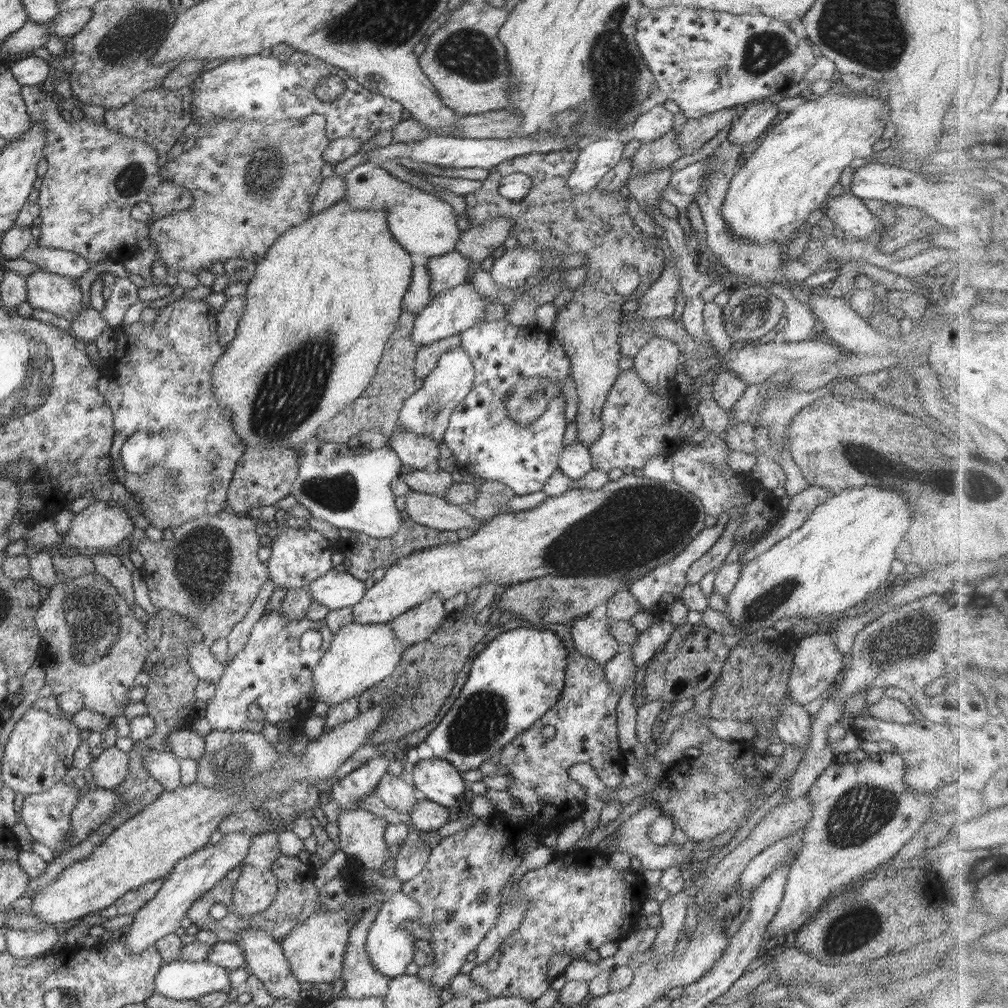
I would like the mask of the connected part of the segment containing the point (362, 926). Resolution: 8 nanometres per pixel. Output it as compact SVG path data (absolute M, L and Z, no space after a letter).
M384 899L377 900L350 930L347 949L344 951L341 979L344 980L344 996L353 998L384 997L390 978L380 974L368 956L366 939L381 909Z

